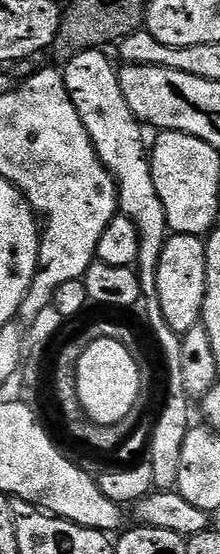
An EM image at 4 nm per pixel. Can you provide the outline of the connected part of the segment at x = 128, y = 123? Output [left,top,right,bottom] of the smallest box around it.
[61,48,189,492]

